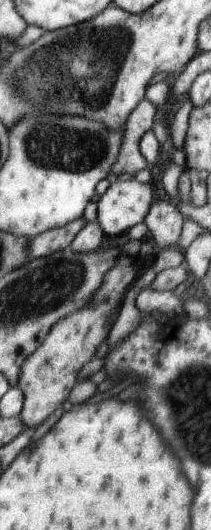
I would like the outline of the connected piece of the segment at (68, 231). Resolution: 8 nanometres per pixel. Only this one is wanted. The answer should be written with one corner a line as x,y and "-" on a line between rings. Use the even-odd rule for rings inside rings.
83,215
63,227
55,227
41,235
37,235
29,240
27,245
27,257
30,259
39,259
47,257
55,251
61,251
72,245
73,238
85,227
86,220

